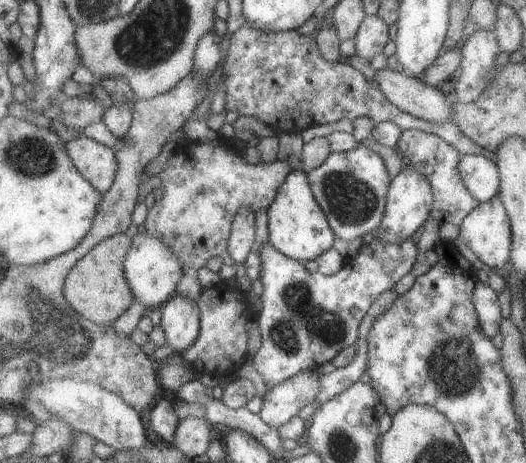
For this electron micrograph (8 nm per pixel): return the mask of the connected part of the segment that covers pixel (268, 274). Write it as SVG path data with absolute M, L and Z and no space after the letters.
M410 237L390 243L374 238L362 244L355 254L332 275L325 276L320 272L310 272L304 263L289 256L282 255L269 240L265 240L256 251L260 256L259 279L262 284L260 295L261 309L256 313L256 321L261 334L261 345L253 355L253 367L265 384L266 391L275 383L289 378L301 371L316 369L331 359L345 347L355 345L358 337L358 326L366 315L370 304L381 293L391 290L394 284L409 273L416 261L416 244Z

